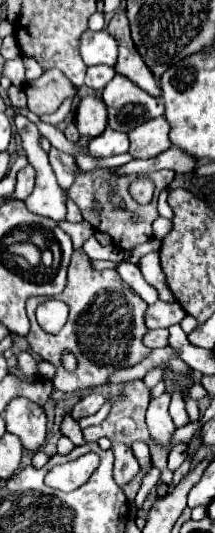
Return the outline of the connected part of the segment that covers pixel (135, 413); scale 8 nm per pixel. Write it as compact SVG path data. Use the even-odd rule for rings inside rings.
M137 379L137 381L127 383L127 389L121 391L121 397L123 397L123 399L119 399L119 401L113 403L113 407L111 407L107 419L105 419L101 425L93 425L93 427L83 429L83 439L85 439L87 443L91 443L91 441L99 441L101 437L107 437L107 439L111 439L111 441L119 441L119 443L125 443L125 445L131 445L131 443L135 443L135 441L145 441L145 443L149 445L153 465L161 469L161 481L170 485L173 479L173 472L167 469L168 455L176 444L189 443L189 441L191 441L191 437L193 437L195 431L197 431L197 423L189 423L189 425L177 428L168 446L156 445L153 439L151 439L149 431L147 431L147 425L145 425L145 411L147 411L147 405L149 405L149 401L151 401L151 389L149 389L141 379Z

